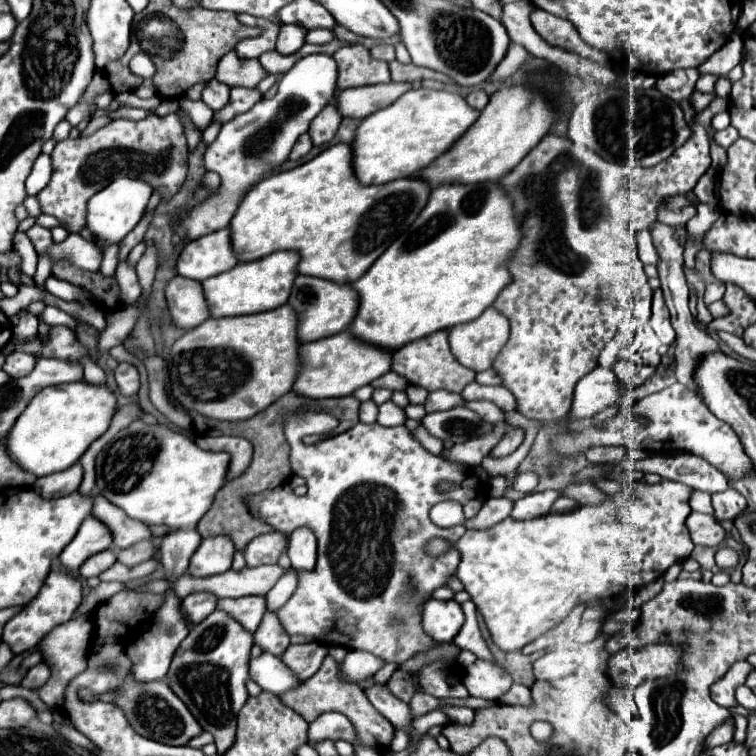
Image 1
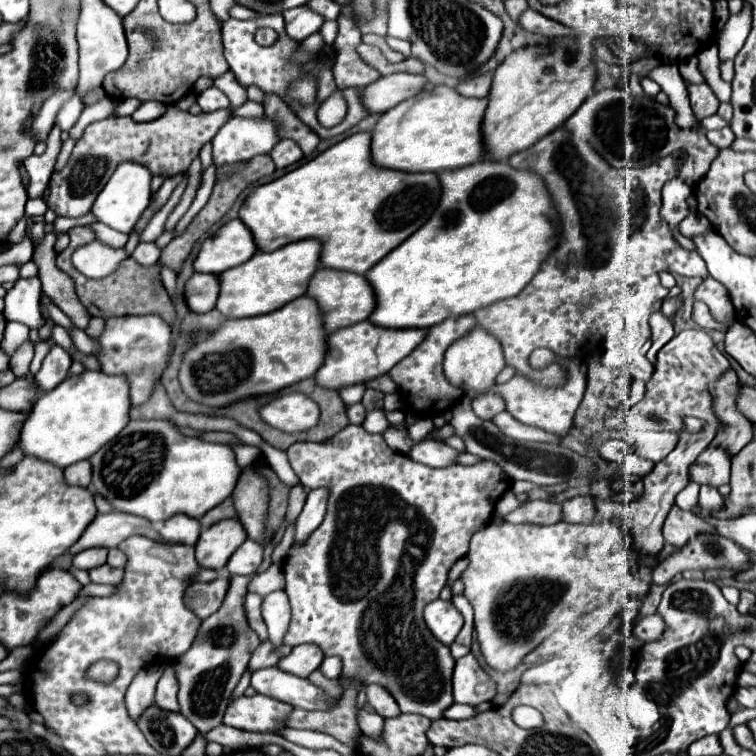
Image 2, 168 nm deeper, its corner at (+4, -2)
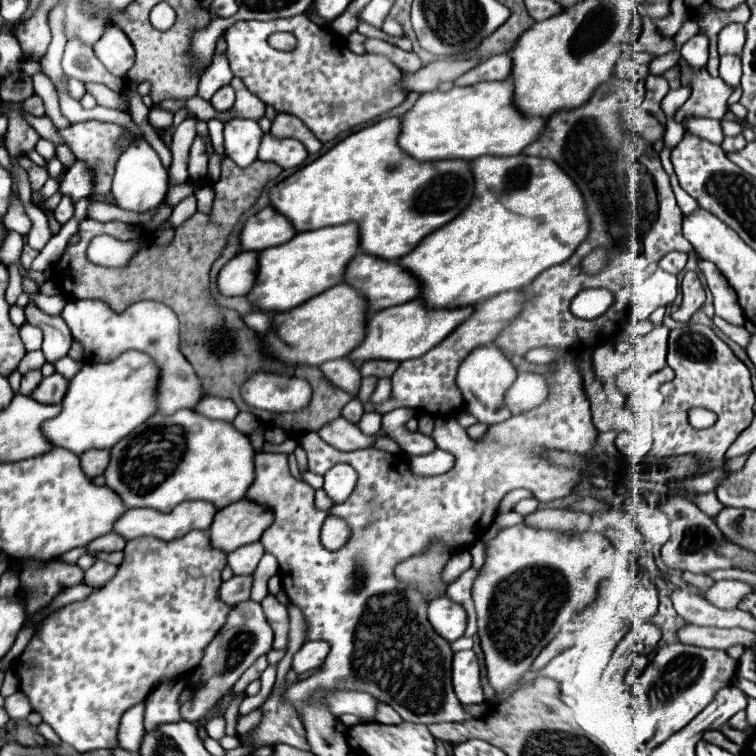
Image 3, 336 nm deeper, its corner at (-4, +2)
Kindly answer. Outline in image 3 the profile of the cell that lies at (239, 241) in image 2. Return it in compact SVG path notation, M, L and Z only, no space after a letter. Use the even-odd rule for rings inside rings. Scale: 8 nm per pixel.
M266 207L252 215L240 235L242 251L262 251L274 245L282 245L296 235L294 225L274 207Z

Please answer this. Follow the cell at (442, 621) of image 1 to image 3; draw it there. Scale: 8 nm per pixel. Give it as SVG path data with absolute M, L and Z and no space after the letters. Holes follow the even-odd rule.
M448 597L434 599L428 605L428 619L434 631L444 637L446 641L456 641L464 635L466 629L466 611L458 603L454 603Z

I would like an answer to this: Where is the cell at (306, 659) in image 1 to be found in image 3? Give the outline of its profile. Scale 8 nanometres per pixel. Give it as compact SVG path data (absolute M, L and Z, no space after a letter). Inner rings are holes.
M306 641L300 651L294 655L294 661L292 661L292 669L300 675L300 673L308 673L308 671L314 671L318 669L326 655L328 655L328 649L330 645L326 641Z

